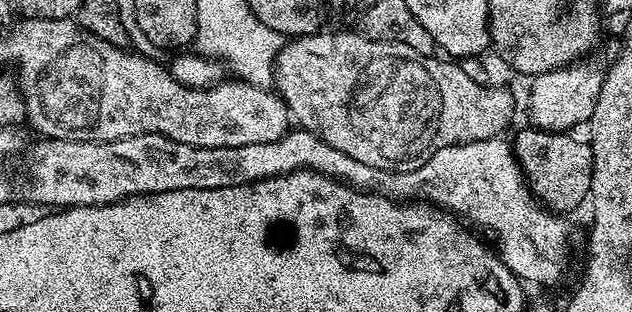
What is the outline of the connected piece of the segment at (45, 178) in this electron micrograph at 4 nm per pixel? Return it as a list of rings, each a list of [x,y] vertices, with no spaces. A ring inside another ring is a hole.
[[[300,128],[290,129],[278,142],[271,144],[223,148],[183,144],[162,134],[136,134],[110,142],[41,138],[30,148],[29,159],[25,162],[25,190],[31,201],[45,206],[41,208],[102,206],[134,198],[136,194],[244,186],[276,174],[289,174],[292,170],[325,174],[394,200],[416,196],[458,219],[468,220],[474,227],[486,226],[497,237],[495,250],[501,255],[501,263],[511,268],[522,283],[553,286],[565,274],[565,265],[569,262],[566,219],[538,202],[513,155],[512,145],[501,136],[439,148],[423,168],[402,174],[359,164],[359,160],[351,160],[351,156],[339,152],[339,148],[331,148],[331,144],[310,130]]]

